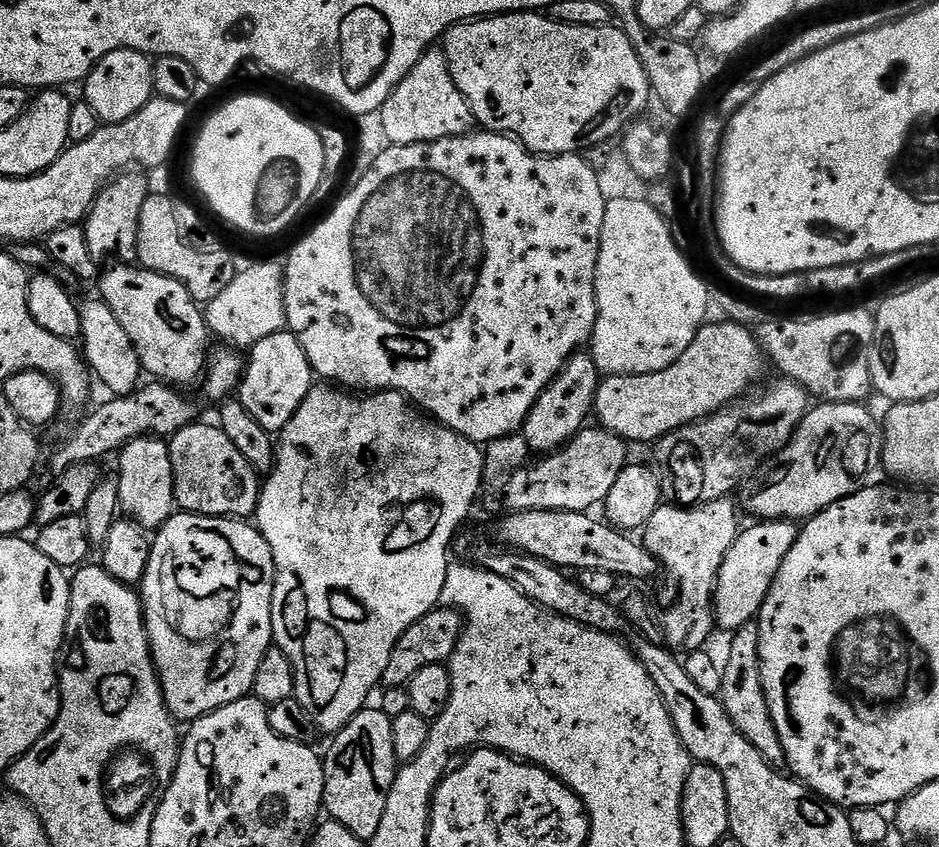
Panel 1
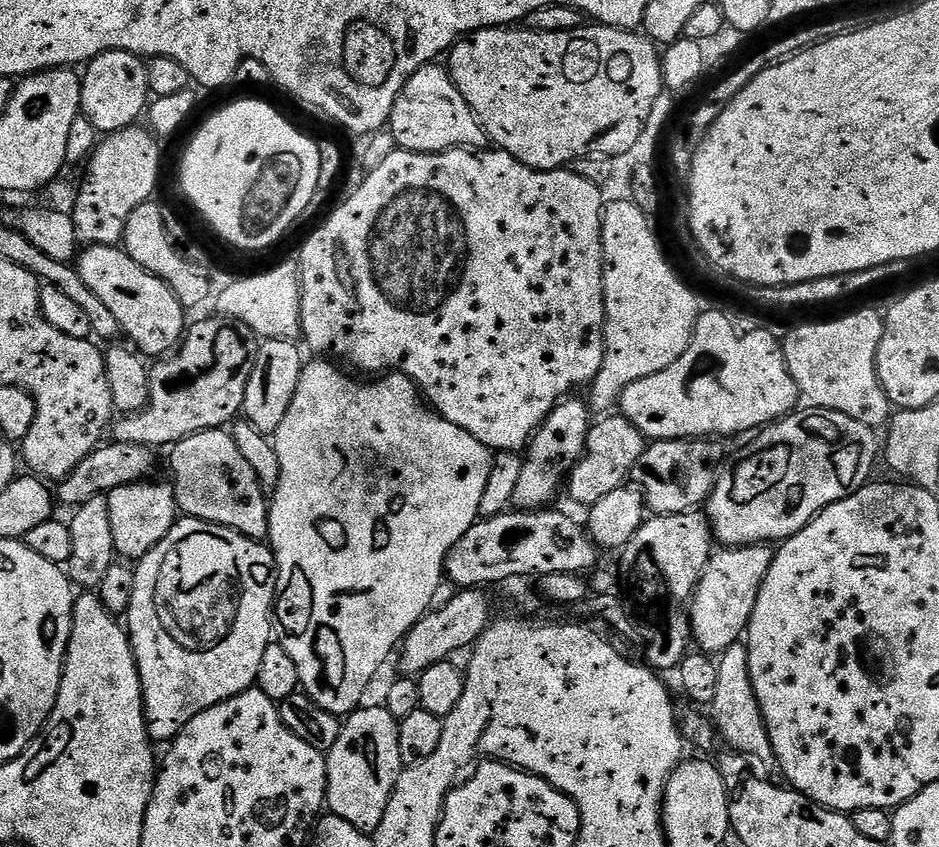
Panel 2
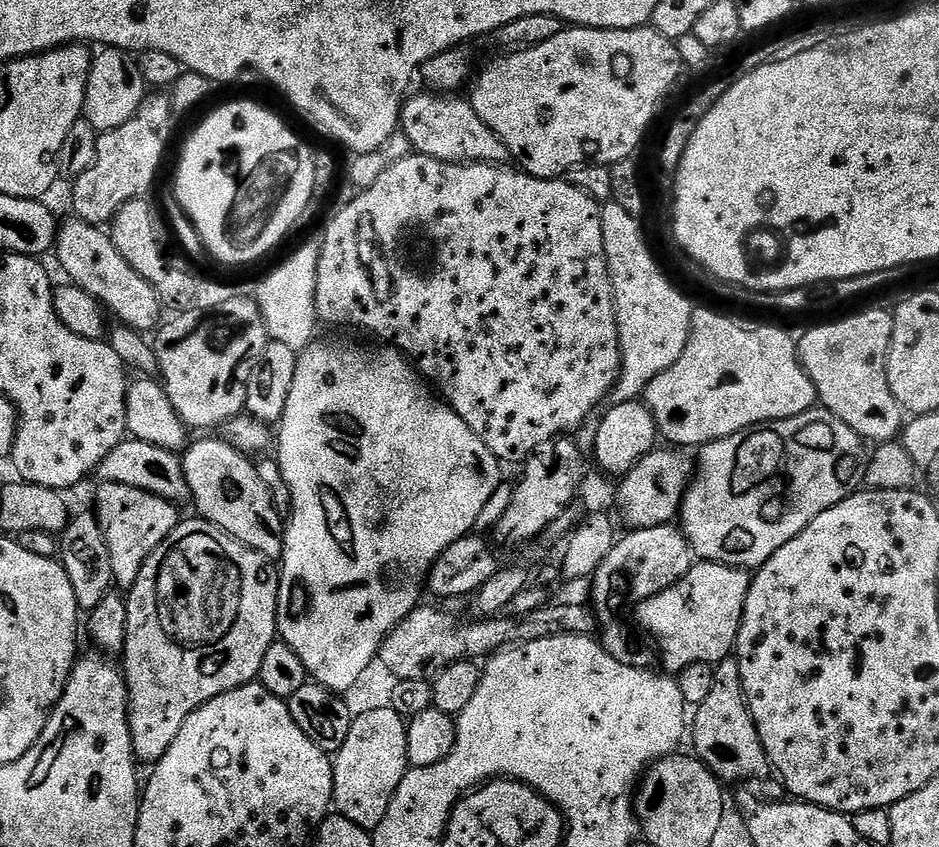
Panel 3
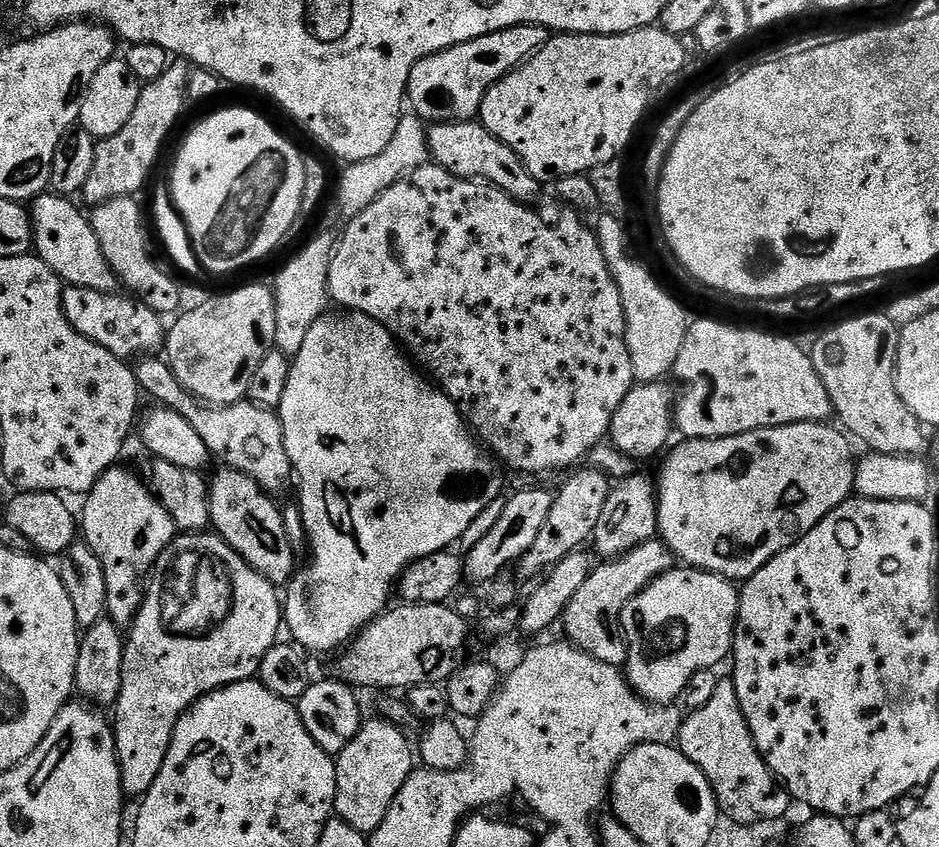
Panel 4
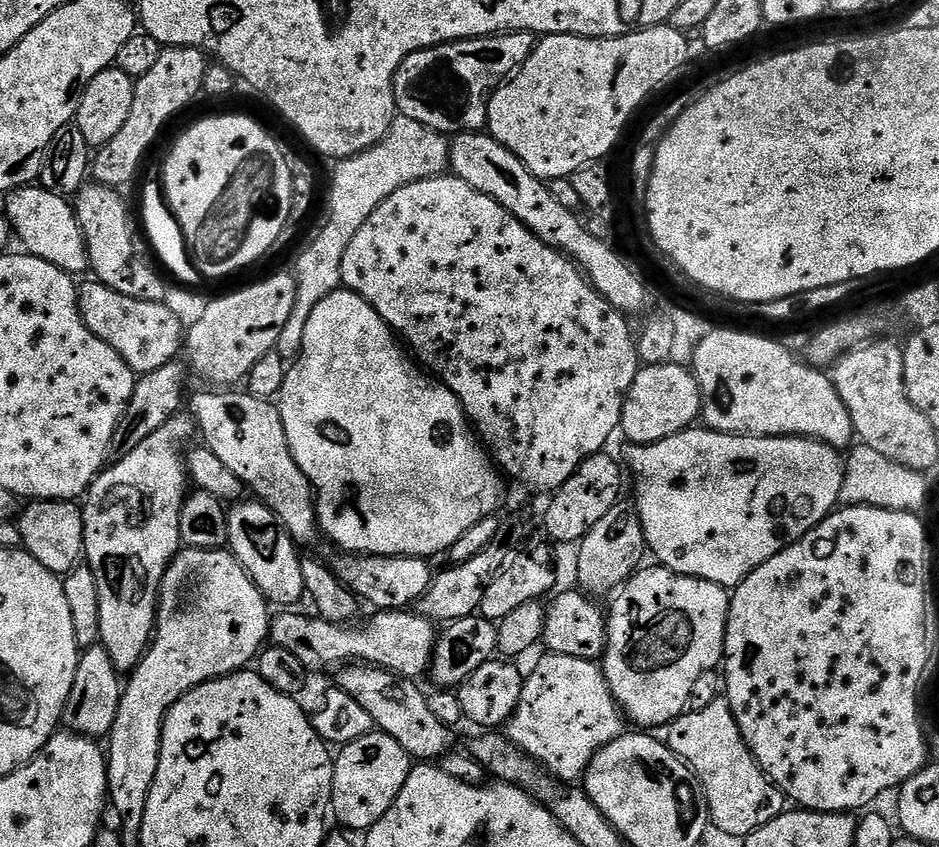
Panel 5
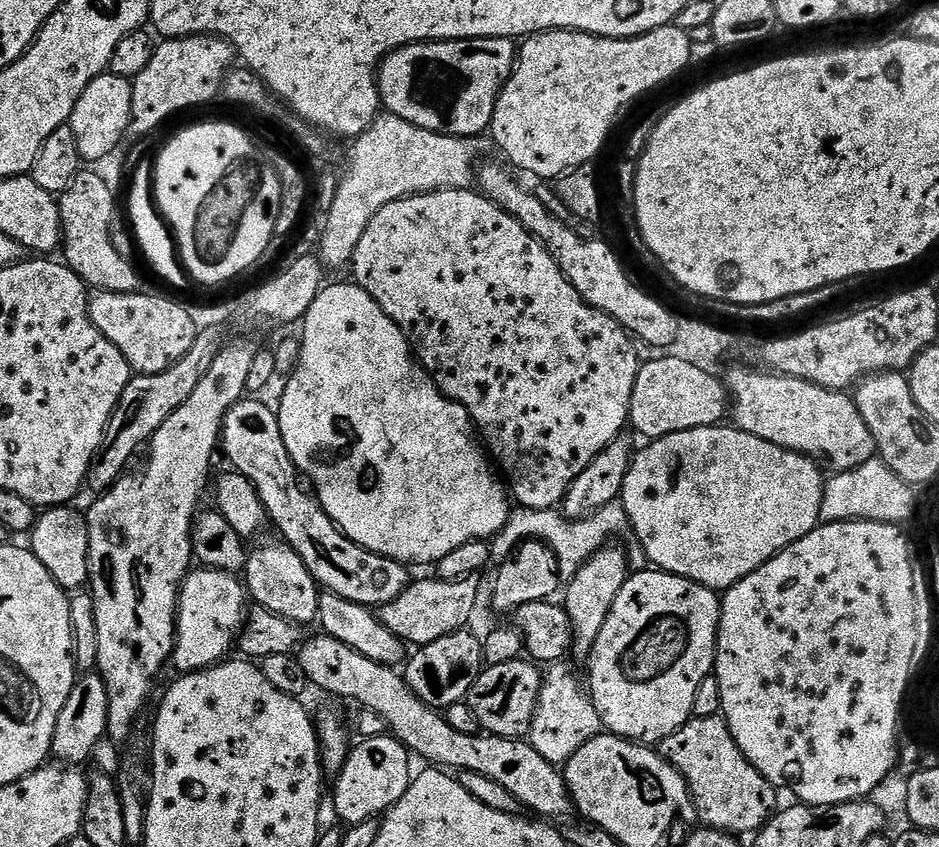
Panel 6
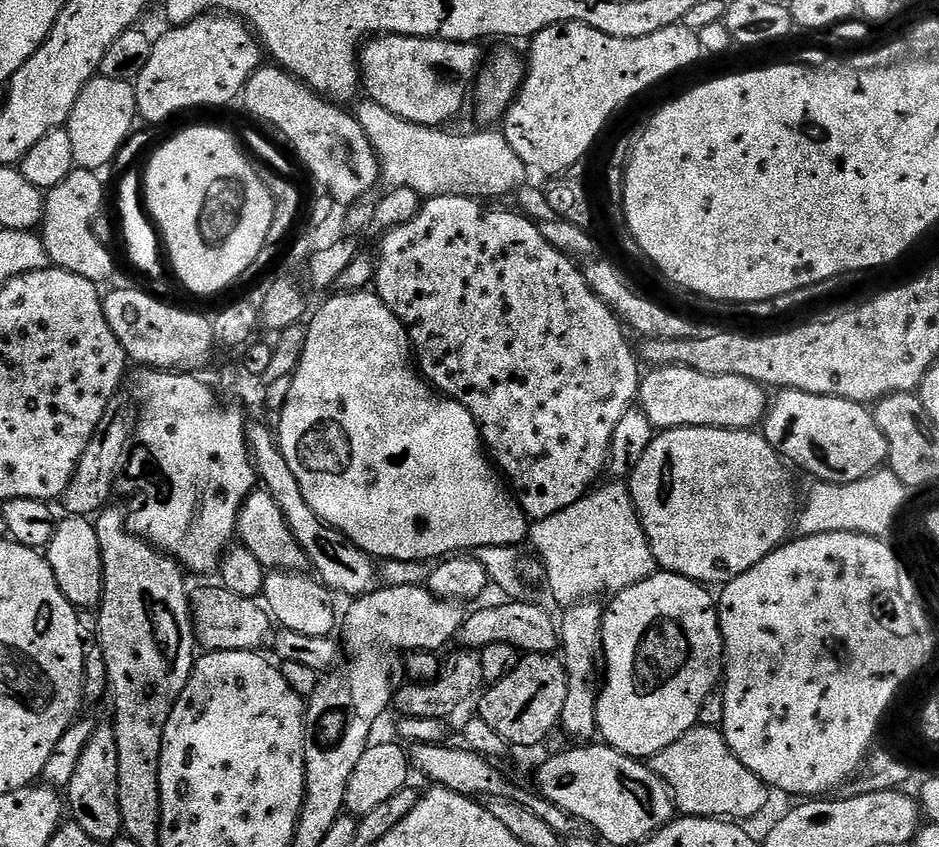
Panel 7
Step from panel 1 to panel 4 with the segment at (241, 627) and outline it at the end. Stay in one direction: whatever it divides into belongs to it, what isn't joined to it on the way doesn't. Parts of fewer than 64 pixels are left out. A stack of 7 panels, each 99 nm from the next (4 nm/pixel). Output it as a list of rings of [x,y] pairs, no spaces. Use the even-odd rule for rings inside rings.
[[[189,532],[180,534],[173,539],[172,543],[162,550],[162,554],[157,558],[156,565],[150,573],[150,579],[146,584],[144,601],[138,610],[136,619],[132,621],[126,632],[124,646],[124,661],[122,662],[121,690],[114,703],[114,731],[116,734],[116,753],[120,763],[120,777],[124,787],[125,797],[143,798],[154,786],[154,778],[158,778],[158,770],[162,770],[162,762],[166,762],[166,754],[170,750],[170,742],[178,722],[182,718],[185,710],[201,700],[206,694],[210,694],[219,688],[225,688],[231,684],[237,684],[243,680],[253,679],[259,673],[262,658],[266,658],[268,651],[278,643],[279,632],[282,632],[282,596],[277,585],[271,584],[258,570],[254,570],[248,565],[235,550],[230,547],[219,535],[208,532]]]

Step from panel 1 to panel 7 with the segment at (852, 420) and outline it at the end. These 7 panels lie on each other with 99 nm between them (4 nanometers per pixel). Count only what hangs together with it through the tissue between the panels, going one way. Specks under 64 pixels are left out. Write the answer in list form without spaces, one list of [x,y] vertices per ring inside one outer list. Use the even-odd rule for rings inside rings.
[[[670,428],[653,435],[650,446],[638,462],[632,475],[628,478],[628,485],[632,501],[635,503],[636,512],[639,514],[640,524],[651,546],[652,557],[657,565],[665,572],[673,572],[685,576],[705,586],[723,586],[729,584],[734,578],[746,574],[762,558],[766,558],[775,548],[789,539],[794,528],[794,517],[798,512],[796,504],[796,488],[792,485],[792,476],[789,465],[782,459],[780,453],[770,446],[770,442],[756,430],[747,428]]]

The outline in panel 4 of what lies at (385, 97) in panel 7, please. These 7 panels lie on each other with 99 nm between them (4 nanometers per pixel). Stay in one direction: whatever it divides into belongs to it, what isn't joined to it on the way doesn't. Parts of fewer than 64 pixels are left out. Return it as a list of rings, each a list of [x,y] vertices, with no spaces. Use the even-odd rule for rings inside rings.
[[[519,24],[494,34],[486,34],[482,38],[474,38],[470,42],[462,42],[458,46],[450,46],[446,50],[434,53],[433,56],[422,58],[410,70],[408,79],[407,103],[411,111],[425,122],[443,122],[445,120],[476,120],[480,107],[490,90],[503,76],[508,76],[524,61],[529,60],[550,39],[547,28],[537,24]]]

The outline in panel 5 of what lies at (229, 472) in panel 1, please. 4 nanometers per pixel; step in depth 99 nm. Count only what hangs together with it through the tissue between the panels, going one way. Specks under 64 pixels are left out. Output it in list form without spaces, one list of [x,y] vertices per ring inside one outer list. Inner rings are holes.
[[[236,502],[227,509],[228,513],[228,548],[246,574],[258,586],[264,599],[272,606],[296,606],[306,593],[302,578],[302,559],[298,545],[293,540],[280,519],[265,504]]]

